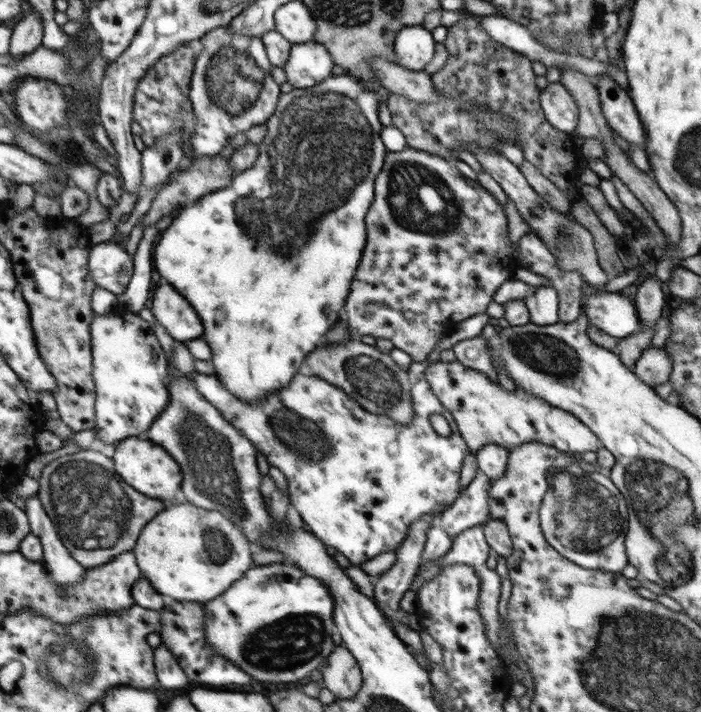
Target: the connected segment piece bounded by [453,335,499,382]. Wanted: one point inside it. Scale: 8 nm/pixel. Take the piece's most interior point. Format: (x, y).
(476, 353)

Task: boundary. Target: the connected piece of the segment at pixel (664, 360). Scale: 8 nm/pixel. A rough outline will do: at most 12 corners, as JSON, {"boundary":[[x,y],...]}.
{"boundary":[[648,346],[632,372],[654,388],[672,374],[672,359]]}

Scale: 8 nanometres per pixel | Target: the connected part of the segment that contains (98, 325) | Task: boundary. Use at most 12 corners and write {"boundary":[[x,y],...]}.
{"boundary":[[92,317],[95,438],[142,437],[170,401],[146,320]]}

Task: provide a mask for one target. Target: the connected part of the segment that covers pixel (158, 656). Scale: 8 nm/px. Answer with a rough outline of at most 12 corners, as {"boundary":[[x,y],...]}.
{"boundary":[[164,643],[153,649],[159,686],[182,688],[190,680]]}

